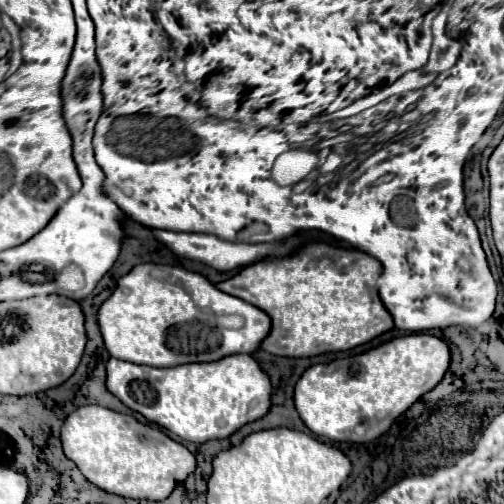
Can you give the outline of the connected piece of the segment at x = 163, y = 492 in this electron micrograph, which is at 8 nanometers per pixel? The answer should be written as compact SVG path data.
M83 405L67 415L61 427L61 445L83 477L95 487L131 499L163 501L177 483L195 471L193 453L173 441L153 425L137 421L133 415L117 413L101 405Z

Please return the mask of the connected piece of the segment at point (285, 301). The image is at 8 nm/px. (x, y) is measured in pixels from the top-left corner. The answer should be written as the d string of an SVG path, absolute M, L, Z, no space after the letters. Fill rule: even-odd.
M311 243L305 245L299 253L293 253L291 257L253 263L241 269L231 279L217 283L217 287L223 293L239 297L255 307L261 307L271 317L271 333L261 345L265 351L279 357L315 357L321 353L351 351L395 327L391 313L383 307L383 301L379 297L377 281L381 273L383 265L369 253L341 249L327 243Z

